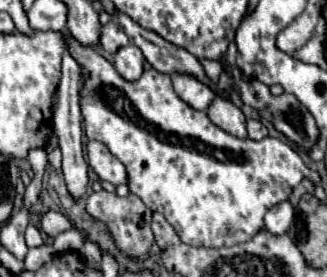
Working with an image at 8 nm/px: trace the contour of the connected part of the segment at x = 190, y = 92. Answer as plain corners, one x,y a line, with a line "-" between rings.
172,74
172,84
178,98
182,98
194,110
206,110
216,96
208,86
200,84
200,80
196,80
194,76

